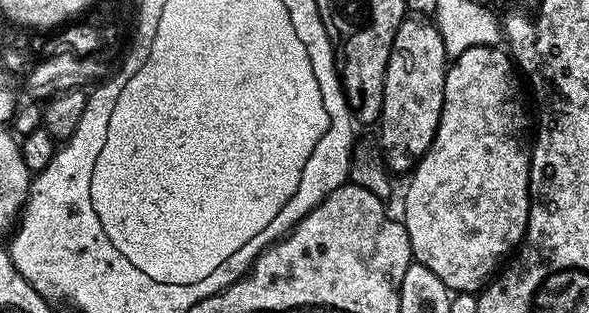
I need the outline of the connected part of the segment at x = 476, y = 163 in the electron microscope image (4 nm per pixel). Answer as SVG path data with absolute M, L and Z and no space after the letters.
M500 46L472 47L467 49L467 53L456 56L445 72L445 96L443 97L443 113L439 117L439 129L435 133L427 153L417 162L416 167L413 168L408 176L408 179L410 179L409 188L405 191L403 222L409 234L409 244L413 250L413 258L416 262L427 265L427 269L431 269L431 273L435 273L435 277L439 277L439 281L443 281L443 285L447 285L450 292L480 292L498 274L499 268L502 266L501 258L509 254L509 256L512 256L515 248L524 240L525 230L529 224L531 111L530 108L529 111L525 108L525 103L521 100L521 87L523 91L522 80L515 74L515 64L508 50L502 49Z

